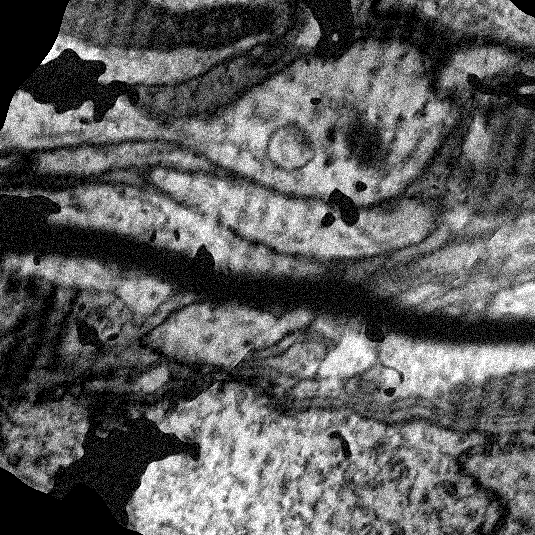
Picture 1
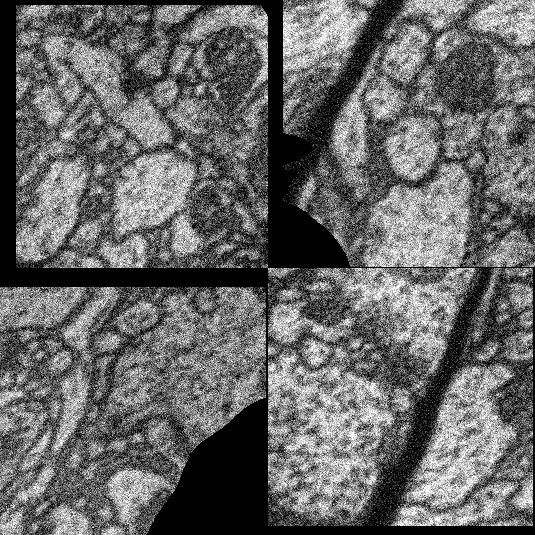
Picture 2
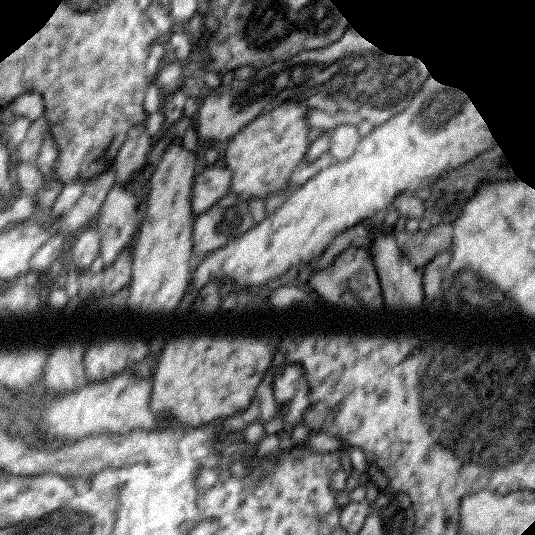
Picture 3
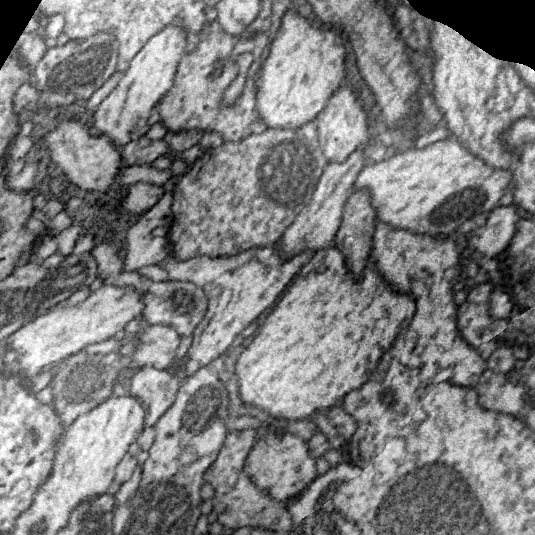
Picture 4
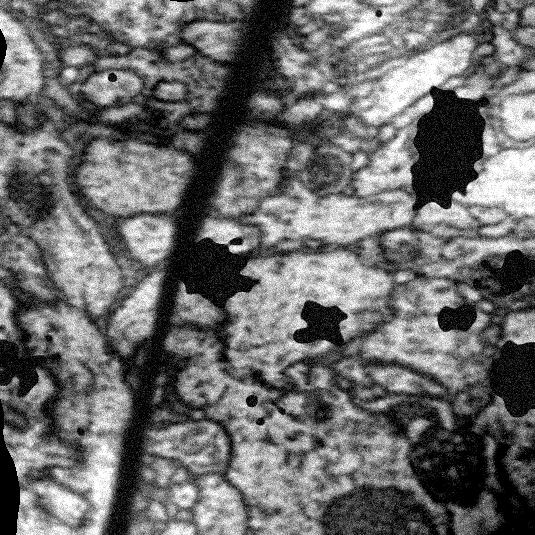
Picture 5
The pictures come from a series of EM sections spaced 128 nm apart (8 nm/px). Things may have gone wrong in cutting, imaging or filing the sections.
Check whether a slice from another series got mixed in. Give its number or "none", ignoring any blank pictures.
1

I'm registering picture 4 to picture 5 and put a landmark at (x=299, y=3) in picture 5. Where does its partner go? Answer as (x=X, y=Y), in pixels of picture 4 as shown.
(x=41, y=217)

